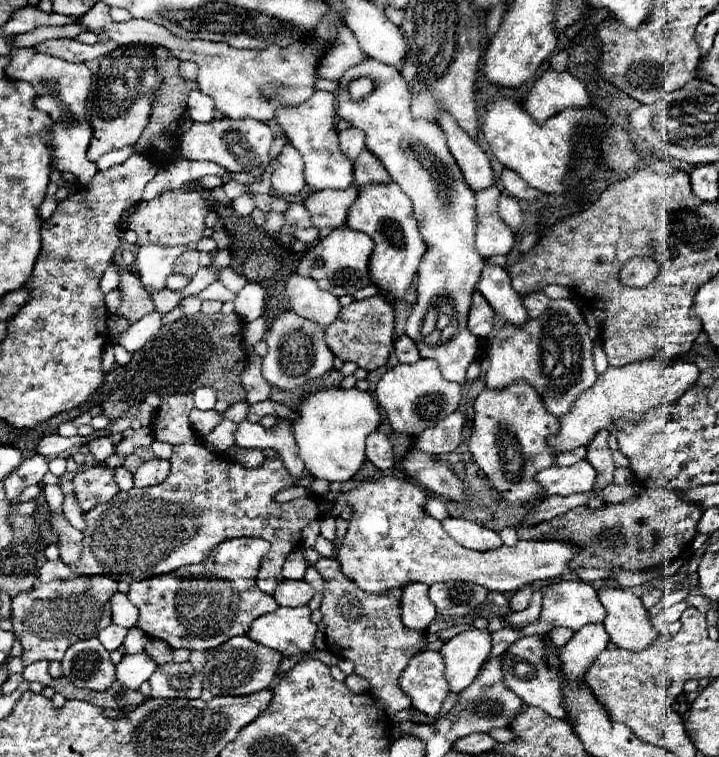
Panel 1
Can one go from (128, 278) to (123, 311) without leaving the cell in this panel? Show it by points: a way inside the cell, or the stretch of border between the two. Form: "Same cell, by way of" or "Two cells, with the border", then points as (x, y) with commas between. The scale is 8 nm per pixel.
Same cell, by way of (132, 295)

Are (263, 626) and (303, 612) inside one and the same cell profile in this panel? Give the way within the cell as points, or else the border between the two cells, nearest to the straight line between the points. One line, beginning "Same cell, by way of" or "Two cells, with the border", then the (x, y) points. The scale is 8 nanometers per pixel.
Same cell, by way of (282, 621)

